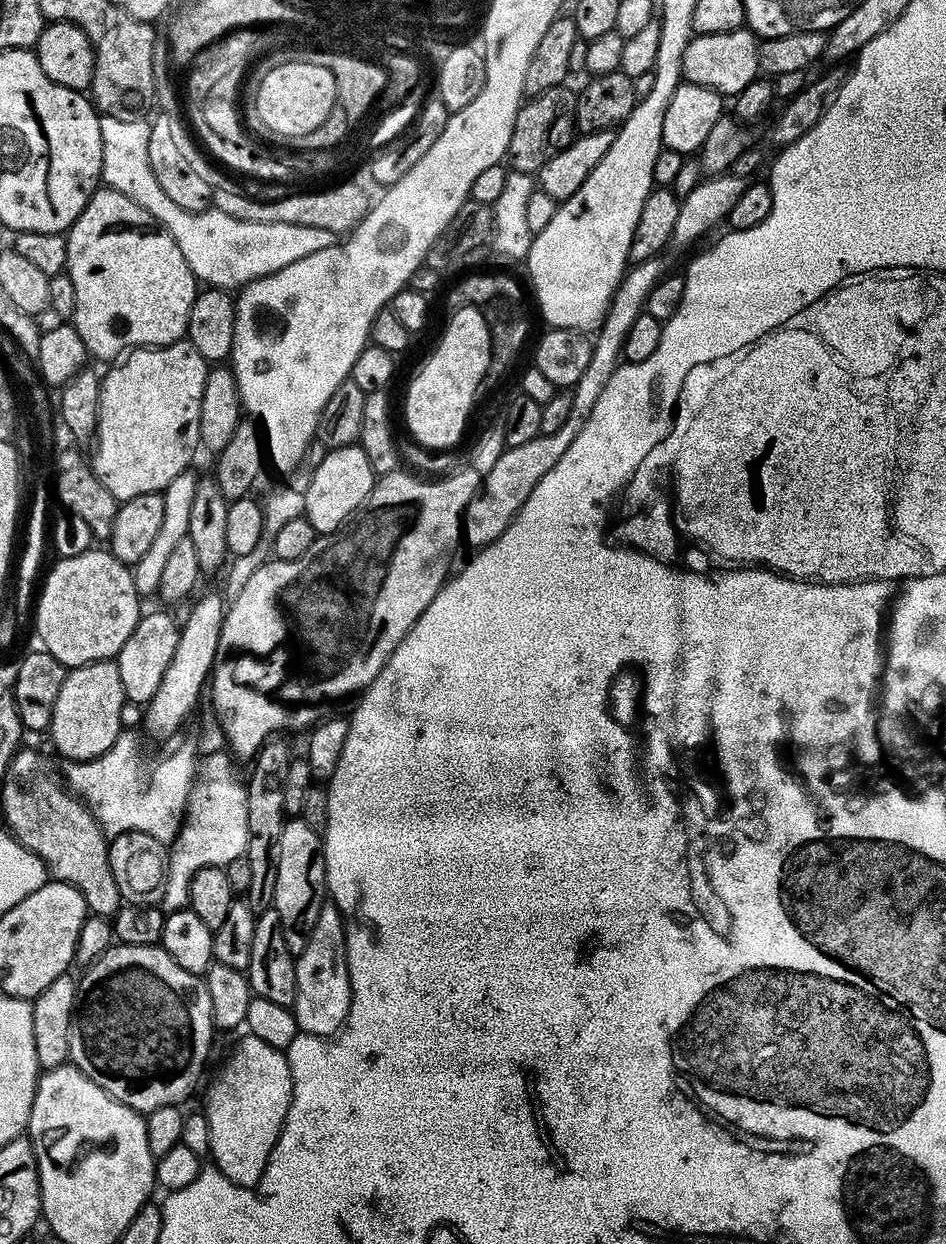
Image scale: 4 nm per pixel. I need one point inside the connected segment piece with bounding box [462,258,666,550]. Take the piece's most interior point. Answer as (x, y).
(512, 479)

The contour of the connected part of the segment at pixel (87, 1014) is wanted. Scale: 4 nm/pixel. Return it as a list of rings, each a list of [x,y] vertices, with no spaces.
[[[119,942],[113,943],[112,947],[106,949],[103,954],[83,969],[84,977],[81,975],[76,981],[76,993],[74,994],[74,1006],[70,1010],[70,1050],[68,1059],[77,1070],[86,1074],[90,1082],[102,1086],[106,1094],[110,1094],[118,1102],[130,1106],[135,1112],[141,1114],[156,1114],[159,1108],[168,1108],[171,1104],[180,1104],[196,1088],[200,1080],[200,1071],[208,1060],[208,1051],[212,1048],[212,1007],[210,1006],[210,994],[206,990],[201,977],[190,974],[170,958],[170,954],[162,946],[151,944],[150,946],[130,946]]]

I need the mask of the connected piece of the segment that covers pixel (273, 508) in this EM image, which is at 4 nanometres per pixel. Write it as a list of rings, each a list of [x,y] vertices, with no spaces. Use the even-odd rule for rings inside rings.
[[[314,440],[298,468],[292,469],[287,475],[288,484],[278,485],[276,490],[271,492],[268,501],[266,499],[263,501],[263,526],[257,545],[248,554],[233,557],[225,571],[225,574],[227,574],[224,580],[224,588],[222,587],[225,605],[232,604],[242,594],[242,589],[249,582],[251,575],[274,558],[274,543],[278,536],[278,531],[282,530],[282,527],[286,526],[287,522],[299,520],[303,517],[306,506],[306,491],[309,490],[312,472],[325,458],[327,451],[328,449],[322,446],[320,441]]]

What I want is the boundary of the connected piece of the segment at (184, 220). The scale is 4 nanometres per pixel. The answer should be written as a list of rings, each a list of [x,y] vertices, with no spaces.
[[[101,115],[100,129],[102,130],[101,181],[118,194],[130,198],[130,202],[142,206],[142,210],[146,210],[155,218],[157,224],[170,234],[170,238],[174,238],[178,250],[182,250],[182,258],[186,258],[186,266],[190,266],[190,270],[201,285],[236,290],[249,284],[251,280],[258,280],[262,276],[269,276],[290,266],[290,262],[298,262],[298,258],[306,258],[318,250],[326,250],[330,245],[337,243],[337,233],[330,230],[318,230],[318,226],[294,226],[286,222],[259,224],[249,220],[236,220],[230,214],[226,214],[214,206],[209,206],[204,212],[182,210],[182,206],[170,202],[168,195],[162,191],[162,186],[158,186],[158,178],[154,178],[154,170],[150,170],[148,151],[150,150],[151,134],[150,123],[147,119],[123,120]]]

